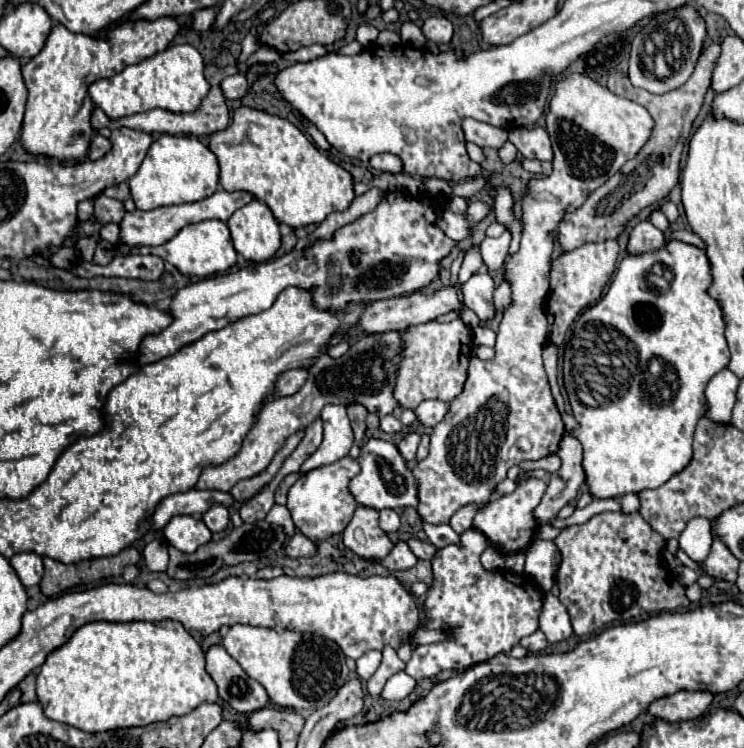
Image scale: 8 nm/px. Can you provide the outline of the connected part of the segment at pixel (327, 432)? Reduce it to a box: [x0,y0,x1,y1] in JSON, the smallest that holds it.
[313,404,353,466]

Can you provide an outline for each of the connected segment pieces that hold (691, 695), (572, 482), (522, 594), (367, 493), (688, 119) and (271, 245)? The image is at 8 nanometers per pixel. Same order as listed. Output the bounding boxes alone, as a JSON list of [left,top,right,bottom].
[[649,692,713,722],[535,434,585,524],[405,528,543,678],[349,438,417,510],[559,42,721,250],[229,200,281,262]]

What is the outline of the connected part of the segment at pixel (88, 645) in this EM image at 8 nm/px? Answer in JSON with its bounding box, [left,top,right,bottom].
[37,622,219,732]

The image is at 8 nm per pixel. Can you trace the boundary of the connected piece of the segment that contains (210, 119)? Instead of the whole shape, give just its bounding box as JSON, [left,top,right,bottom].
[91,62,238,136]

